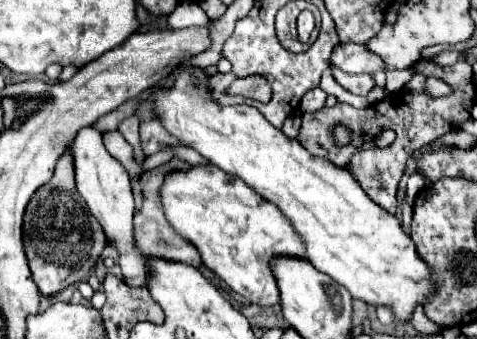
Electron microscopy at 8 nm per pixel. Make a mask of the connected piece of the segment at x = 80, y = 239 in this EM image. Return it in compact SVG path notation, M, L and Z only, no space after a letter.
M63 154L59 158L53 178L29 200L23 222L23 244L33 280L43 296L53 296L85 280L101 256L105 248L105 232L83 204L83 198L75 192L71 156Z

